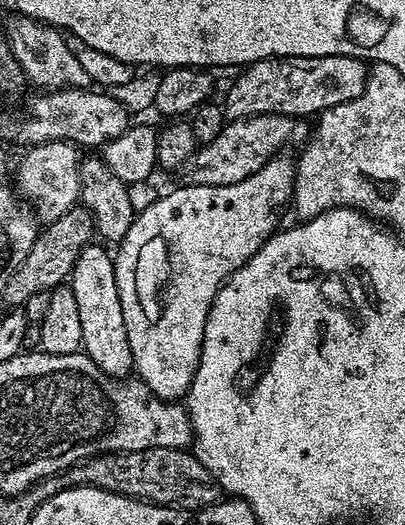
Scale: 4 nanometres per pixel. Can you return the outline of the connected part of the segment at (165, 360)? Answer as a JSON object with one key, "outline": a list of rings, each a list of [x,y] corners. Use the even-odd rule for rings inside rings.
{"outline":[[[278,154],[263,166],[263,170],[255,170],[251,178],[243,178],[243,182],[235,182],[231,186],[203,186],[202,184],[185,184],[174,192],[158,198],[154,204],[149,204],[145,209],[134,215],[127,234],[116,245],[117,252],[113,256],[115,266],[115,286],[119,286],[119,306],[123,306],[123,326],[127,326],[127,342],[131,342],[131,354],[133,355],[133,367],[140,380],[153,391],[161,400],[180,401],[186,395],[195,378],[195,370],[199,366],[199,354],[203,346],[203,326],[207,326],[207,314],[215,302],[215,294],[221,289],[229,277],[235,274],[247,263],[261,247],[272,238],[273,233],[282,227],[281,215],[285,208],[290,207],[293,199],[293,183],[297,166],[294,157],[289,154]]]}

